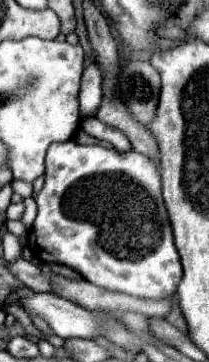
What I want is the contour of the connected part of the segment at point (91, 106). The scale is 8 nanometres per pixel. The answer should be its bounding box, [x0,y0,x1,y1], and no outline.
[80,64,102,118]

